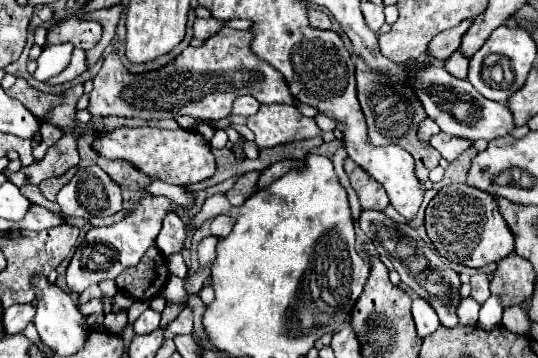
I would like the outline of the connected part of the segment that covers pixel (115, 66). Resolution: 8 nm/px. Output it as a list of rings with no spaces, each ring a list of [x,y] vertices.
[[[221,28],[215,36],[211,36],[203,46],[187,46],[177,58],[173,58],[169,64],[161,66],[159,70],[143,72],[141,74],[131,74],[127,68],[121,64],[119,56],[111,52],[99,70],[99,74],[93,80],[93,90],[91,90],[91,102],[89,110],[93,116],[125,116],[125,118],[143,118],[143,120],[161,120],[161,118],[177,118],[177,116],[193,116],[195,120],[219,120],[227,118],[231,114],[231,104],[237,96],[251,94],[255,96],[261,104],[273,104],[273,102],[283,102],[283,104],[295,104],[295,98],[291,96],[283,76],[271,68],[267,62],[257,58],[249,50],[251,34],[249,32],[239,32],[231,28]]]

